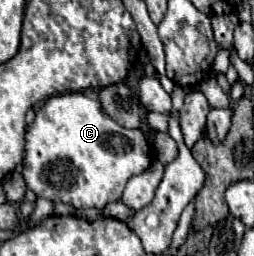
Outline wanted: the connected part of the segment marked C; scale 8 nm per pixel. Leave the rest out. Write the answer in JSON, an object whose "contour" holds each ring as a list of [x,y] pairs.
{"contour":[[[84,92],[58,94],[46,100],[38,110],[34,124],[26,132],[26,158],[24,158],[24,178],[28,188],[52,202],[66,202],[74,208],[98,208],[102,210],[108,202],[118,202],[126,182],[142,174],[152,164],[152,148],[140,130],[130,130],[114,122],[100,106],[98,98]]]}

